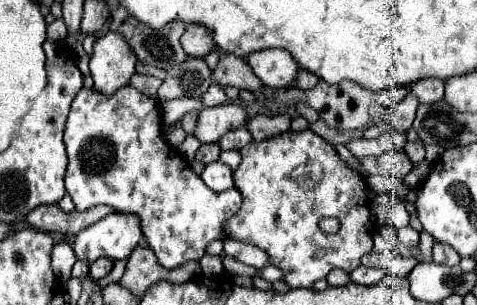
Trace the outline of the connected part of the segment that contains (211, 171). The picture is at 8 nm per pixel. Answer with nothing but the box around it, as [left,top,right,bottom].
[201,162,235,190]

